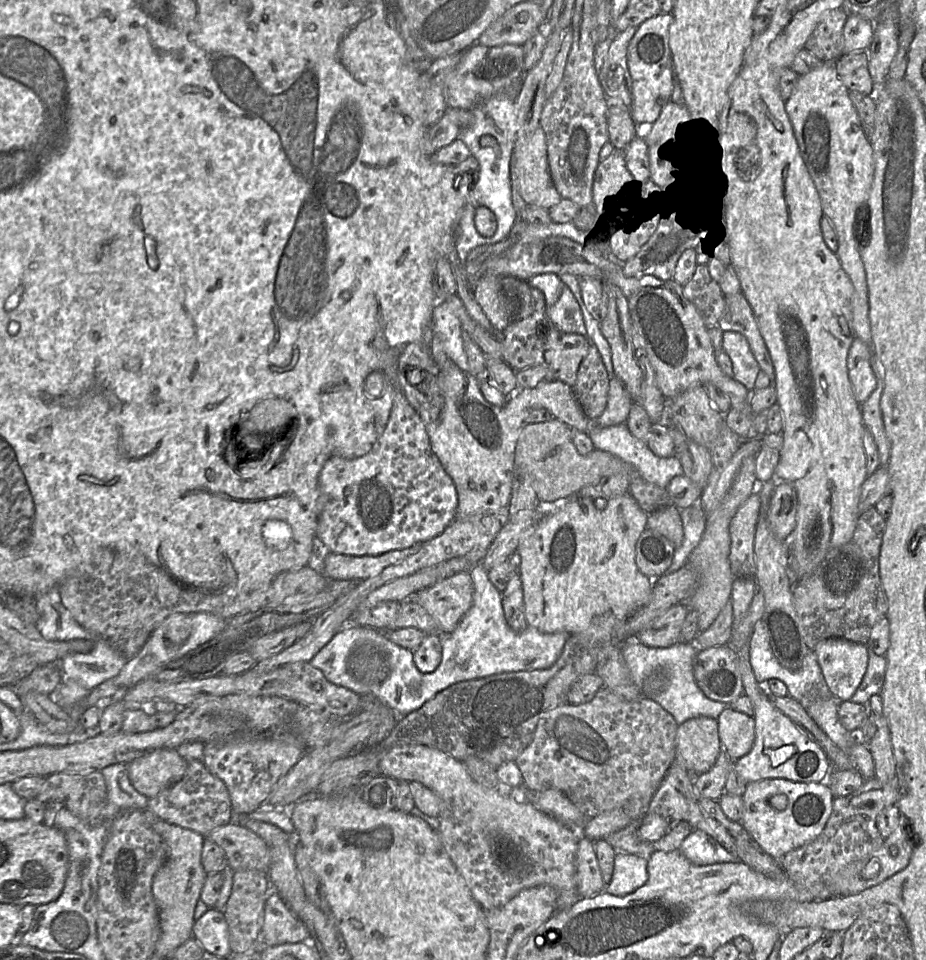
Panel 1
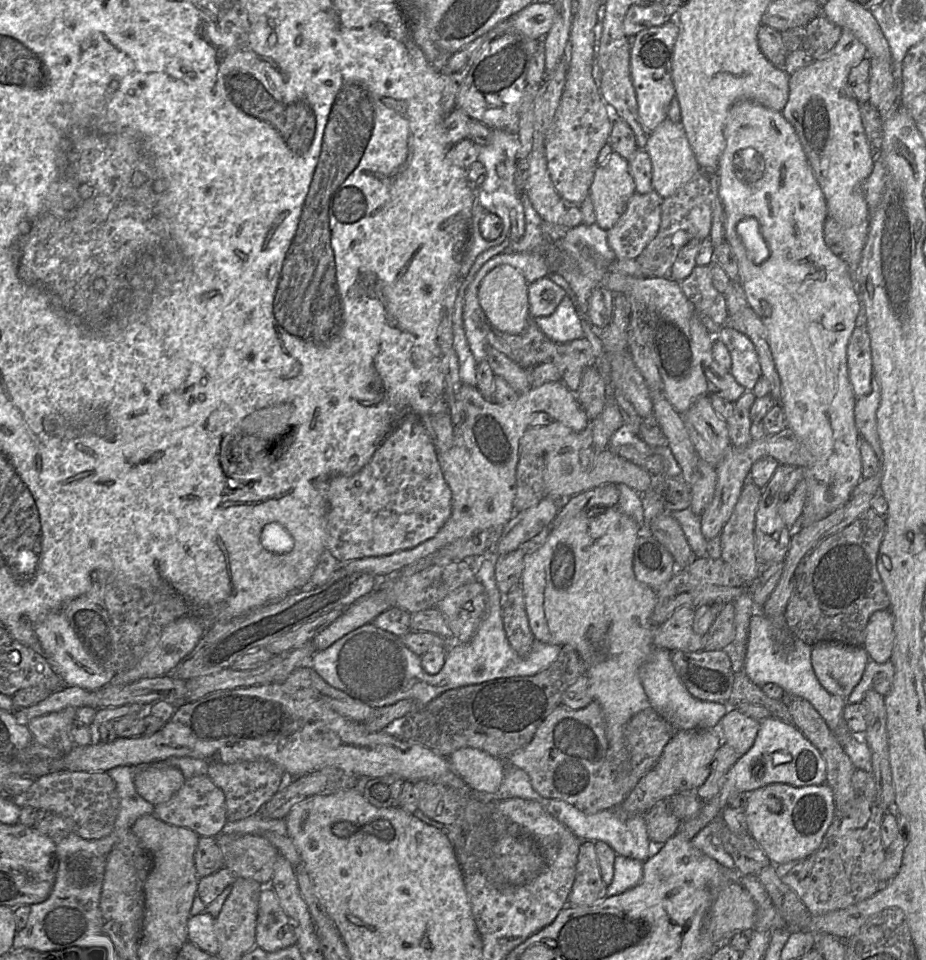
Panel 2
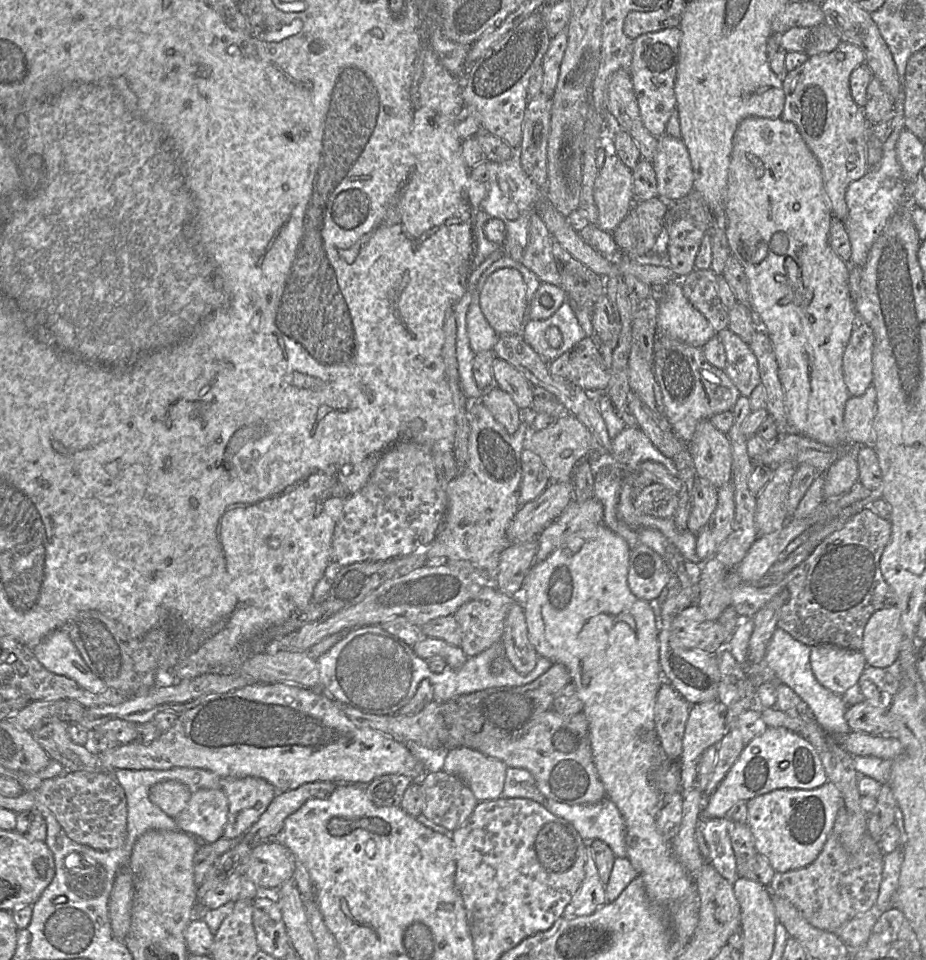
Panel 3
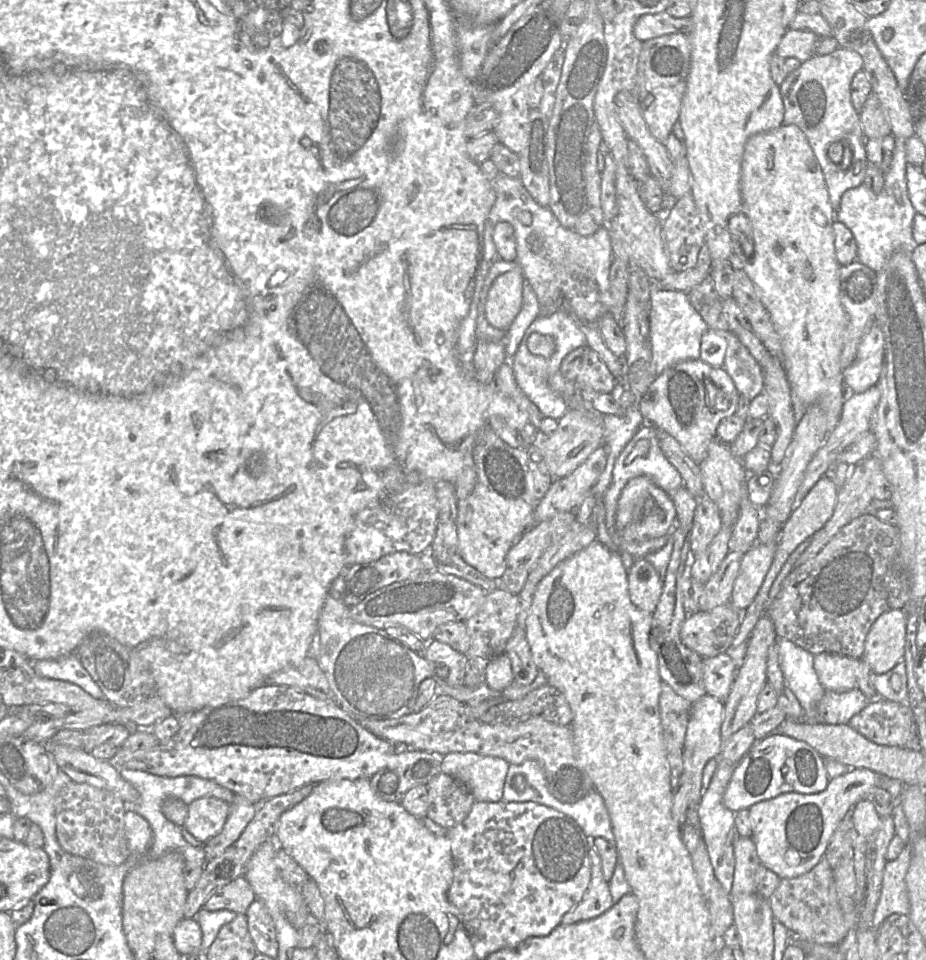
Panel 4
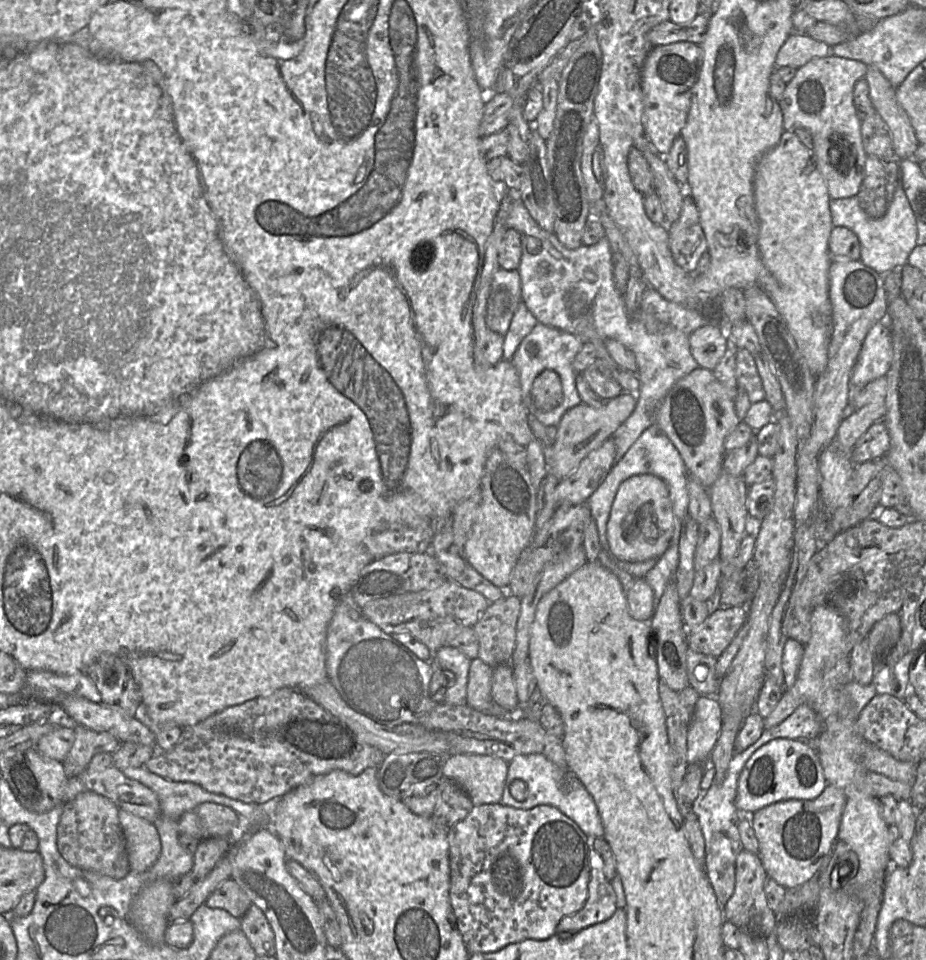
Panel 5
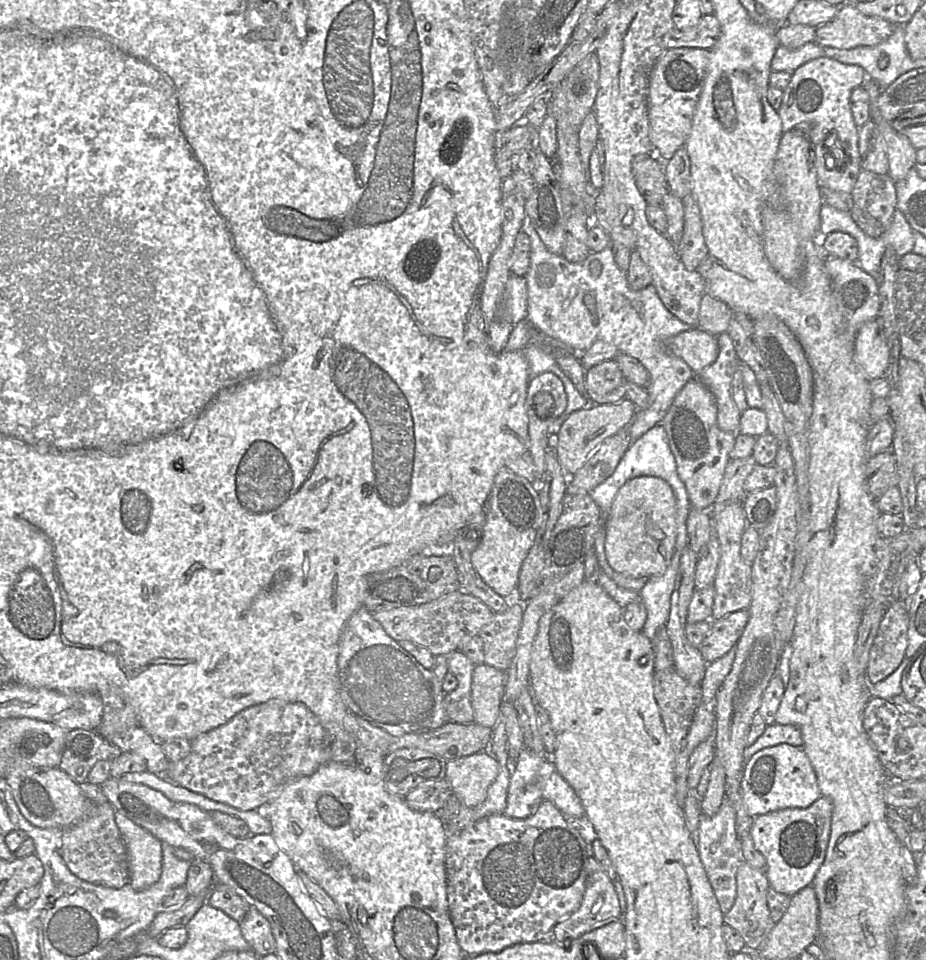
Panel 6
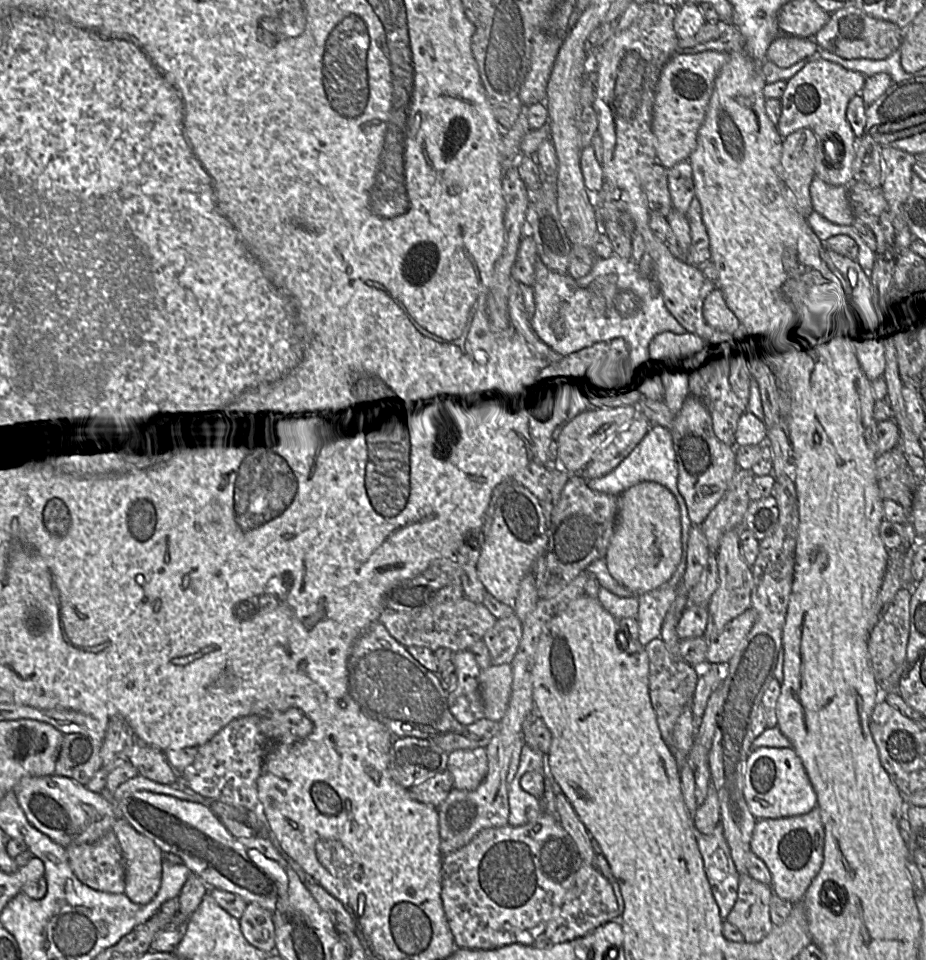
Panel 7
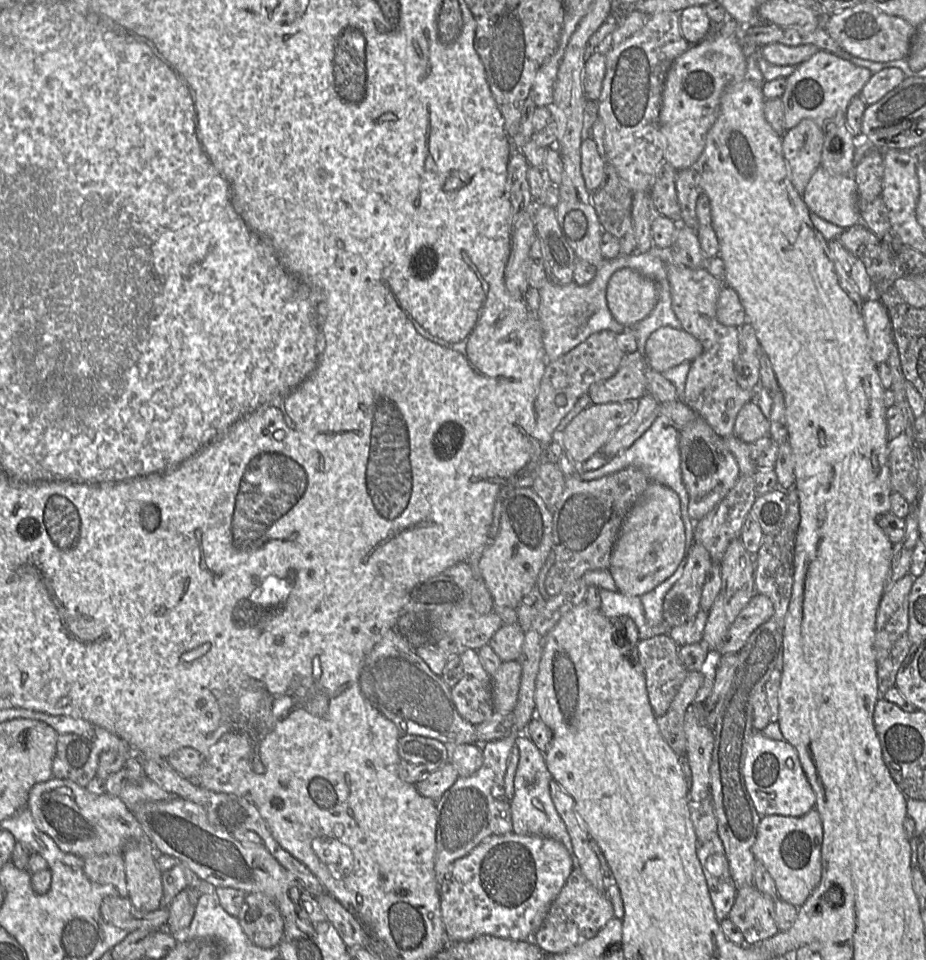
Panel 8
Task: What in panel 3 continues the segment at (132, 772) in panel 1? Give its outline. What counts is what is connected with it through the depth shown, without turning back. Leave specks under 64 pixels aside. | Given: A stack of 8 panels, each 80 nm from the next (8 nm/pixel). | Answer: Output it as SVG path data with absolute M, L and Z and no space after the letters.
M172 780L157 783L149 790L151 802L172 819L185 808L190 795L185 785Z

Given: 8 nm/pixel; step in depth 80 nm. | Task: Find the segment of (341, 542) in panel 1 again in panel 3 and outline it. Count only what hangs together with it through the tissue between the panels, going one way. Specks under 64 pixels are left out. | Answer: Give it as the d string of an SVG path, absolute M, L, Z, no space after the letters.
M399 440L382 454L366 484L345 502L333 533L333 559L345 567L411 554L434 540L447 509L447 492L437 478L430 449L415 442Z

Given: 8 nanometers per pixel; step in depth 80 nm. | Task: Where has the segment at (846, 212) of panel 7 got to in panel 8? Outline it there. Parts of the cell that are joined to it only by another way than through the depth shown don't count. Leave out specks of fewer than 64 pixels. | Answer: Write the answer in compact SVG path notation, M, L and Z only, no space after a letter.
M819 166L802 198L810 212L845 230L861 223L860 199L853 175L833 175Z

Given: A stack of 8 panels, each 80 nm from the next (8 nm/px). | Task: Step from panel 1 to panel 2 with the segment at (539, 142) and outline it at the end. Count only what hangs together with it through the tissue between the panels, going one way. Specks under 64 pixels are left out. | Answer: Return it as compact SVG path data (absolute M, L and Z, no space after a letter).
M543 148L532 149L525 159L527 180L525 192L540 218L552 224L562 225L566 203L556 191L550 177Z

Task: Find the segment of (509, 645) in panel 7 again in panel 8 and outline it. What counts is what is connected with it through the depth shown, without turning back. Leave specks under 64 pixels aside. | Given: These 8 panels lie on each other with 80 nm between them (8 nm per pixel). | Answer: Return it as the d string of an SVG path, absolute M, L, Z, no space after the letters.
M517 623L506 625L492 636L489 646L502 662L517 661L524 643L524 631Z

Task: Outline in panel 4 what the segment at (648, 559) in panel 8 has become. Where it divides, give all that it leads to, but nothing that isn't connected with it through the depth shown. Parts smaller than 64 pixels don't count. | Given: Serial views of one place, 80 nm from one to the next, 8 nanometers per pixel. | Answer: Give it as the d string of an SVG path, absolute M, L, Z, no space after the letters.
M640 476L631 479L624 487L617 507L615 527L617 533L627 542L642 542L671 533L677 520L673 499L665 490L649 478Z

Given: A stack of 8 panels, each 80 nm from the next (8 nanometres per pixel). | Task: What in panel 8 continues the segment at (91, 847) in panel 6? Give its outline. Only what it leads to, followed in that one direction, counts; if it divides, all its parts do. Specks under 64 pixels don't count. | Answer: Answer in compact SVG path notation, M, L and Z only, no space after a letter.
M123 852L93 855L83 858L84 872L89 880L111 884L122 898L128 897L126 869Z

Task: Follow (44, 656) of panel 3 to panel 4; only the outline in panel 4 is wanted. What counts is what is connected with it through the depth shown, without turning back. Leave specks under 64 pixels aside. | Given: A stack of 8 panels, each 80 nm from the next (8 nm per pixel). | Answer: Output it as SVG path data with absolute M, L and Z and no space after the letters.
M77 653L58 659L35 661L34 670L40 677L70 682L81 687L95 699L104 698L103 692L84 668Z

